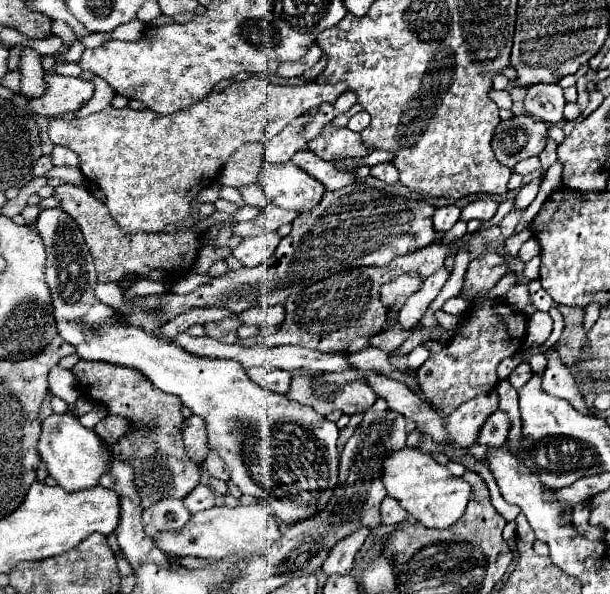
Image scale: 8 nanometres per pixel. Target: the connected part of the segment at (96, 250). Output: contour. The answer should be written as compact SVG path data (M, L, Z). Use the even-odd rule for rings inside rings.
M63 184L55 188L53 192L57 198L61 198L61 208L71 214L71 218L79 224L85 242L89 246L89 252L95 262L97 278L99 280L111 280L117 282L125 278L127 274L137 274L141 278L149 280L165 280L169 272L185 274L197 256L197 250L201 246L197 232L177 232L177 234L149 234L149 232L135 232L125 234L111 218L107 206L99 202L89 190L77 188L71 184Z

